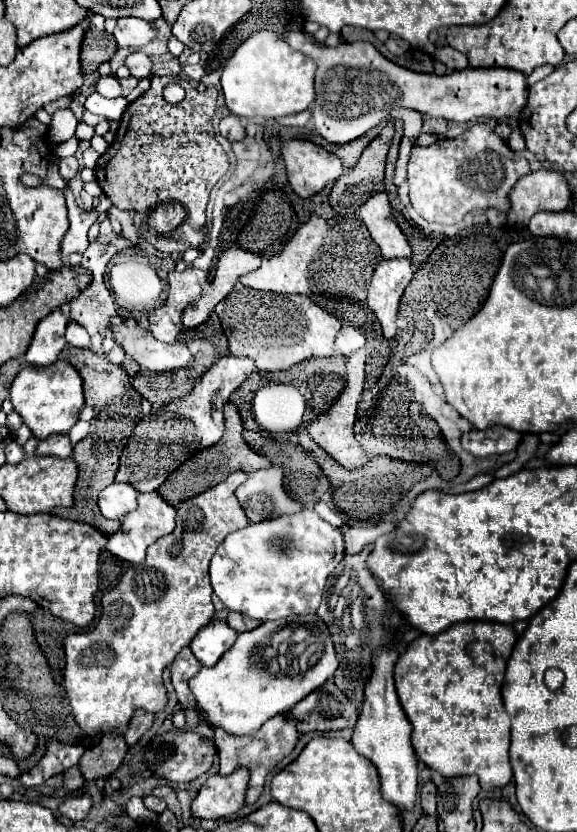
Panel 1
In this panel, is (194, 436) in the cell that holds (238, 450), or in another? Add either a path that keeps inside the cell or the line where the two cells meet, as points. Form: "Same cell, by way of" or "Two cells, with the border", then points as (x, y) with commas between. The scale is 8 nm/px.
Two cells, with the border (157, 491), (163, 485), (163, 482), (183, 462), (189, 460), (197, 452), (214, 446), (221, 440), (225, 433), (224, 407), (229, 401)

